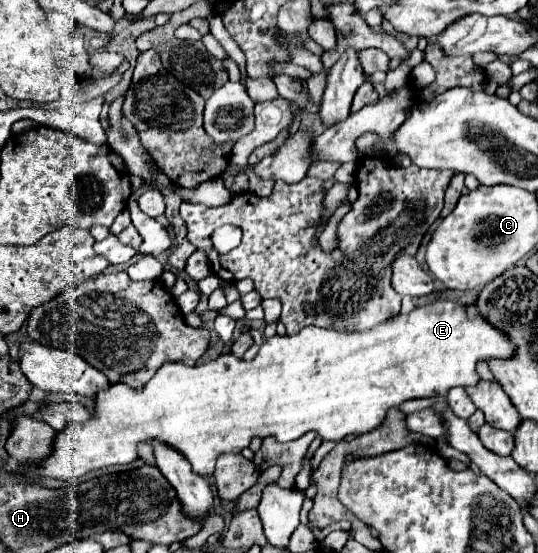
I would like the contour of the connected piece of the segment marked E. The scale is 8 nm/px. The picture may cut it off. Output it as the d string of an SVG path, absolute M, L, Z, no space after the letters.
M432 302L432 304L426 304L426 306L418 306L414 308L410 314L406 316L396 316L396 318L390 318L382 324L376 324L374 328L370 330L362 330L362 332L336 332L336 330L328 330L328 328L318 328L318 326L306 326L302 328L298 334L294 336L274 336L270 340L266 340L260 348L260 352L256 354L256 358L252 362L244 362L232 354L224 354L220 358L216 358L214 362L208 362L208 364L202 364L202 366L184 366L184 364L174 364L174 362L166 362L164 366L160 366L160 370L154 374L154 378L140 390L132 390L128 388L126 384L122 382L116 382L112 384L108 390L100 390L98 398L96 398L96 414L86 422L86 424L68 424L58 436L56 436L56 444L54 444L54 452L48 460L42 462L42 466L36 466L36 468L30 468L30 470L24 470L20 474L24 476L48 476L48 478L60 478L60 480L74 480L74 478L80 478L92 470L98 470L98 468L106 468L106 466L114 466L114 464L130 464L132 460L140 458L138 450L136 450L136 442L148 442L150 438L156 438L160 442L166 442L170 446L174 446L176 450L180 450L188 462L192 464L192 470L200 476L206 476L206 474L212 474L214 472L214 464L218 460L220 454L226 454L226 452L240 452L242 448L246 448L250 444L250 440L254 436L276 436L280 442L290 442L290 440L296 440L300 438L304 432L308 430L314 430L318 432L324 440L342 440L346 436L358 436L358 434L364 434L364 432L370 432L372 428L380 426L380 422L384 420L386 416L386 410L392 408L392 406L398 406L402 404L404 400L410 400L410 398L430 398L434 394L446 394L450 388L454 386L474 386L480 376L476 374L476 362L478 360L490 360L490 358L510 358L512 356L512 350L514 346L506 340L506 336L496 330L494 326L490 326L486 320L482 320L480 316L472 314L468 316L466 312L466 306L458 304L458 302Z

